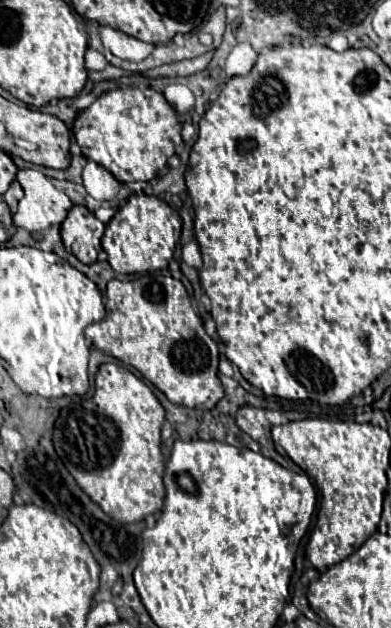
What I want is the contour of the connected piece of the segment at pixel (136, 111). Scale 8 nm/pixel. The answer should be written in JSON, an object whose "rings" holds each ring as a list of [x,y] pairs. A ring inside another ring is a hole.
{"rings":[[[116,88],[104,92],[74,122],[74,136],[88,160],[110,170],[120,182],[148,182],[166,168],[168,158],[182,144],[182,122],[162,92],[152,88]]]}

